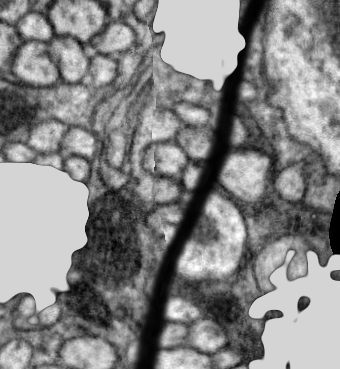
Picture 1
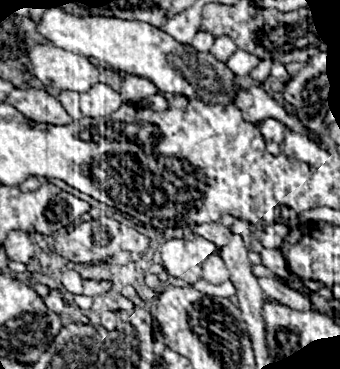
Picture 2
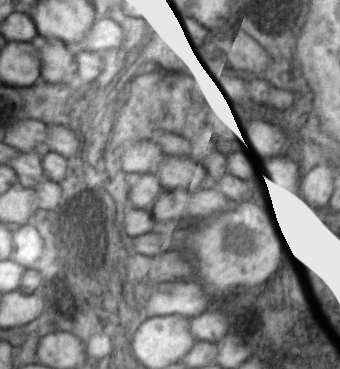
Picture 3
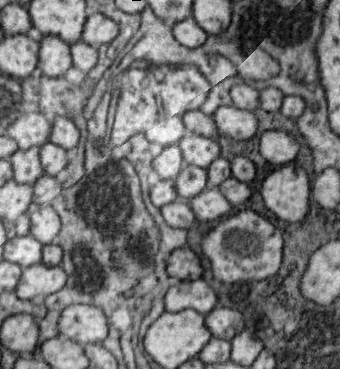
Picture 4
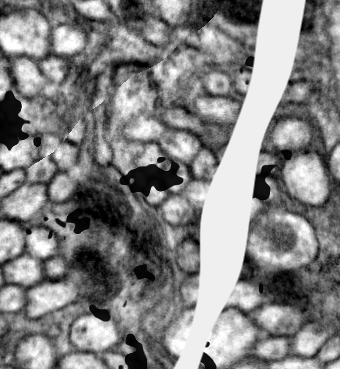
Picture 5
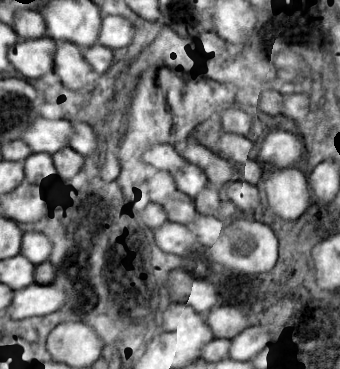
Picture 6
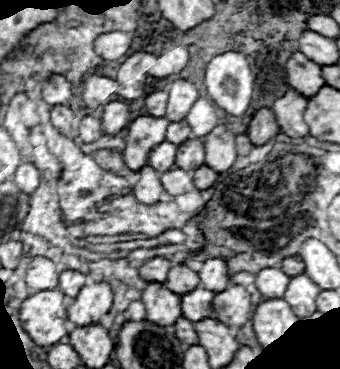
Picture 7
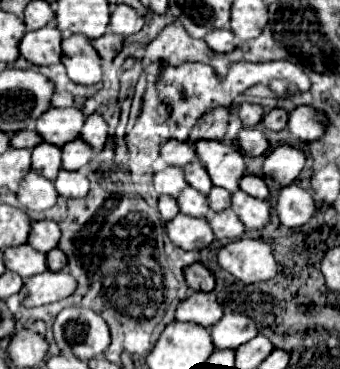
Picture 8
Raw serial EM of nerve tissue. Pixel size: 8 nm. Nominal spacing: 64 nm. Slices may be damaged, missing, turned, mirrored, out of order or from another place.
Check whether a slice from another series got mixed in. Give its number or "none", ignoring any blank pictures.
2

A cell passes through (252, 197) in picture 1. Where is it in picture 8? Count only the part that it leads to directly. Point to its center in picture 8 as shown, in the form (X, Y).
(295, 207)

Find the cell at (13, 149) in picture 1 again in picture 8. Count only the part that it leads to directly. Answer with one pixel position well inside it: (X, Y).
(24, 139)

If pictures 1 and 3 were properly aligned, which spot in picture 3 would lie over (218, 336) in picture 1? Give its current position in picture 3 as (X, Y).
(237, 351)

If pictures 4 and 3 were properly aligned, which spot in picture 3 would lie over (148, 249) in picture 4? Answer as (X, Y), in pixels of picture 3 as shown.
(124, 278)

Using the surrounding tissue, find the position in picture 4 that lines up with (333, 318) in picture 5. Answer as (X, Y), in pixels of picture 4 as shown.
(279, 331)

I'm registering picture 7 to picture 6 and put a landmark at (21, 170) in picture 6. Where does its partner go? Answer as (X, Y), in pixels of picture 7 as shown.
(203, 324)

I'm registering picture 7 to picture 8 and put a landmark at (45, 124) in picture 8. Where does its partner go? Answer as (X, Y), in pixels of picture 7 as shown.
(164, 314)

